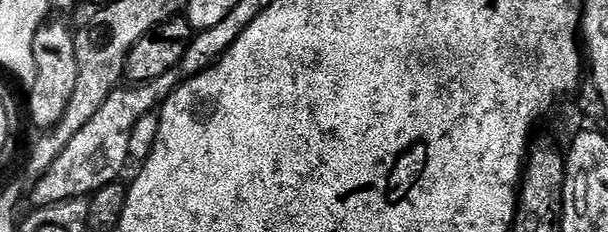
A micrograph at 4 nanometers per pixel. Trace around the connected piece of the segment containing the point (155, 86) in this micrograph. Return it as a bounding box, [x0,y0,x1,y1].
[33,71,179,207]

